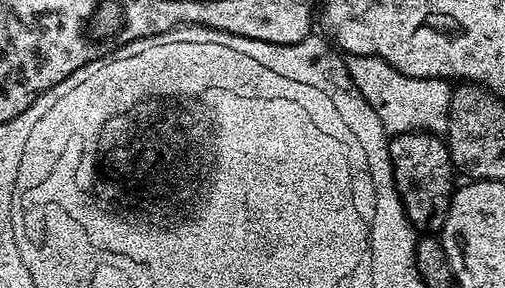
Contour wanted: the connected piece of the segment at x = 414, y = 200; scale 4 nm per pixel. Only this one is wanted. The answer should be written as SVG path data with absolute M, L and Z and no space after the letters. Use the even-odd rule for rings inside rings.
M423 130L390 136L388 143L394 185L410 224L422 234L441 233L448 218L450 197L456 191L456 169L450 160L450 150L445 139L441 135Z

